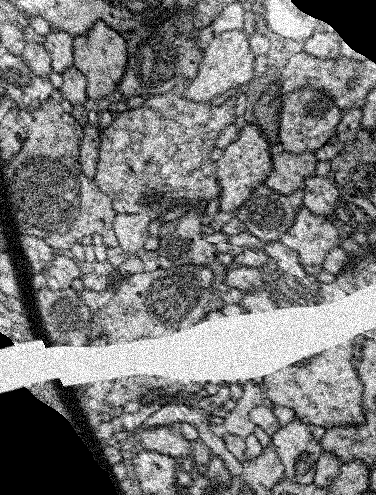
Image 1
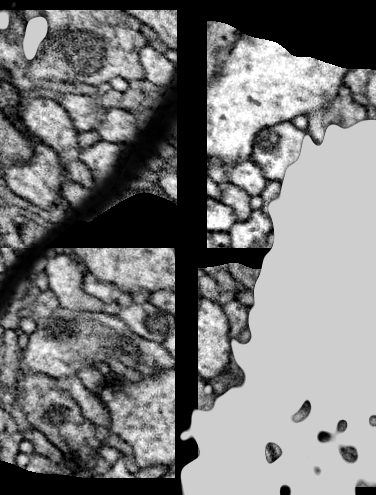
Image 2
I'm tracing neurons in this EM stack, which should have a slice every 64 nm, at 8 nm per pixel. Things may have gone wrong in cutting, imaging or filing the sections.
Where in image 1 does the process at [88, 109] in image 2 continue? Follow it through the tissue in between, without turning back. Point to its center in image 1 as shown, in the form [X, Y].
[39, 255]

